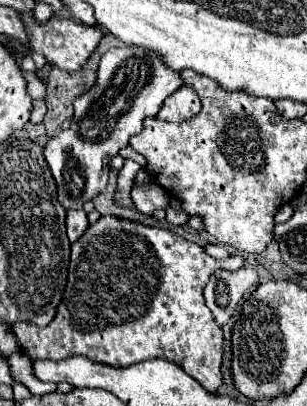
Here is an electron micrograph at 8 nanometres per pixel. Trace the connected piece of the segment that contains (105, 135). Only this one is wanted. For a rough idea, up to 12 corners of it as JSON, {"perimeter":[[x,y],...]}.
{"perimeter":[[111,48],[45,146],[67,210],[185,86],[153,50]]}

